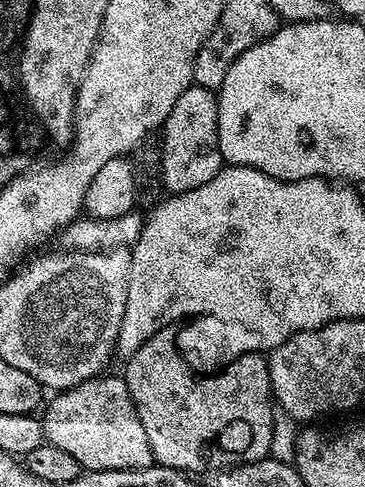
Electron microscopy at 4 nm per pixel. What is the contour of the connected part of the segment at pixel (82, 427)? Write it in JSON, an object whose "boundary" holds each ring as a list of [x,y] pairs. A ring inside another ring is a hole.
{"boundary":[[[101,375],[55,394],[42,416],[45,442],[78,459],[81,470],[139,469],[153,464],[146,431],[123,376]]]}

